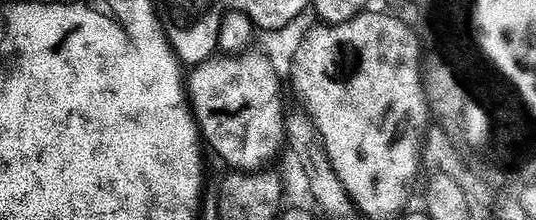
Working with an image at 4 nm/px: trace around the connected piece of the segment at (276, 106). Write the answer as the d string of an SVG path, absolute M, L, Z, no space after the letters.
M279 90L267 104L247 104L247 98L241 98L241 104L229 104L227 108L203 108L199 102L191 102L194 119L198 125L200 137L227 164L230 169L242 173L252 173L266 165L267 156L282 147L284 139L285 109L282 91Z

